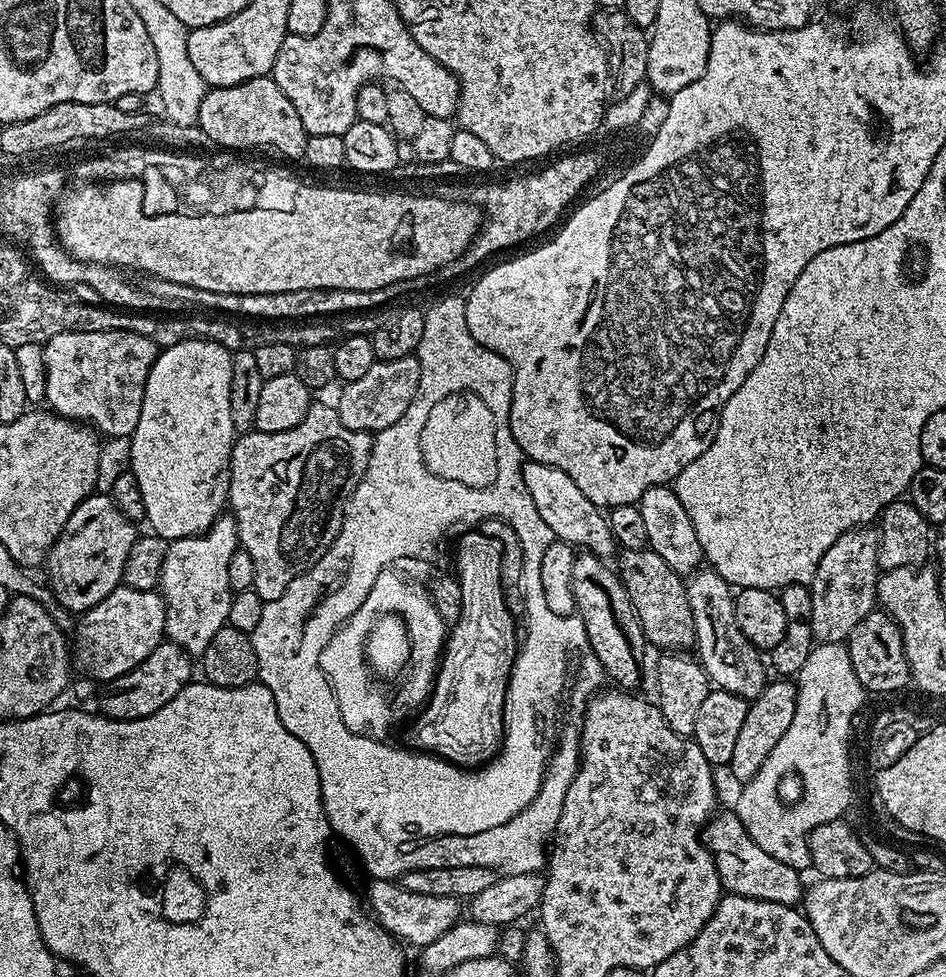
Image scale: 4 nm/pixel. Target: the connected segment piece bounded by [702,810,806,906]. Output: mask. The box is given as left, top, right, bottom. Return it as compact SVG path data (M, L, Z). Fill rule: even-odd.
M717 811L712 819L704 825L702 833L708 851L714 854L714 866L718 870L721 889L725 893L742 898L758 898L762 902L778 902L779 904L801 903L806 891L806 884L800 881L801 873L797 869L786 866L786 862L778 862L778 858L770 858L758 842L746 834L746 826L736 817L735 811Z

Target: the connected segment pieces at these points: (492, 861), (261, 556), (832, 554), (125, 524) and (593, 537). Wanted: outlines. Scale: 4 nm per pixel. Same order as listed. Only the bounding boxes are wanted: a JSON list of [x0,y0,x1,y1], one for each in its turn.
[[472,730,580,876],[227,402,373,601],[807,526,882,644],[47,495,138,614],[522,460,618,558]]

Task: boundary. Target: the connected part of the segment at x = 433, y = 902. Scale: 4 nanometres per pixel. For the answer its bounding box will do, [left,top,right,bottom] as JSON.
[366,880,462,950]

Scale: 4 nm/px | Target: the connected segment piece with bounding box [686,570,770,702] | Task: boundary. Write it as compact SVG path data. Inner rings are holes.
M711 570L693 572L686 583L690 610L694 614L694 652L704 673L719 691L738 694L749 702L755 700L764 685L769 683L770 676L764 673L764 664L760 661L761 649L754 647L738 626L733 589Z

